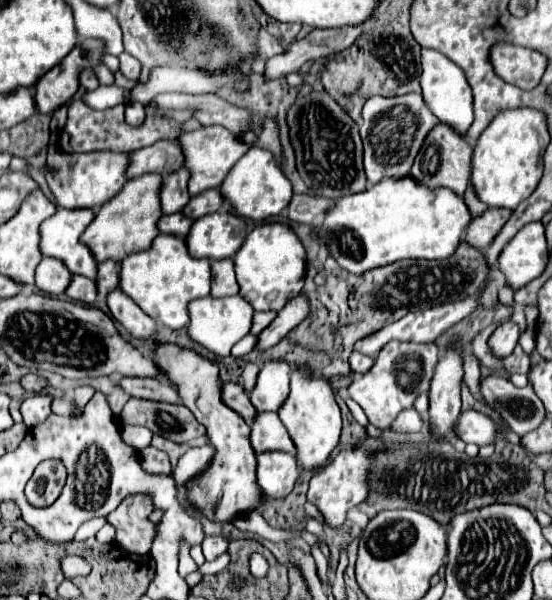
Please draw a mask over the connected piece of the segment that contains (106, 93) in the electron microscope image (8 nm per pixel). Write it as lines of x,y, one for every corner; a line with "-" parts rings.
115,84
113,86
100,85
97,89
86,92
83,95
83,101
93,109
105,110
115,104
129,102
129,92

